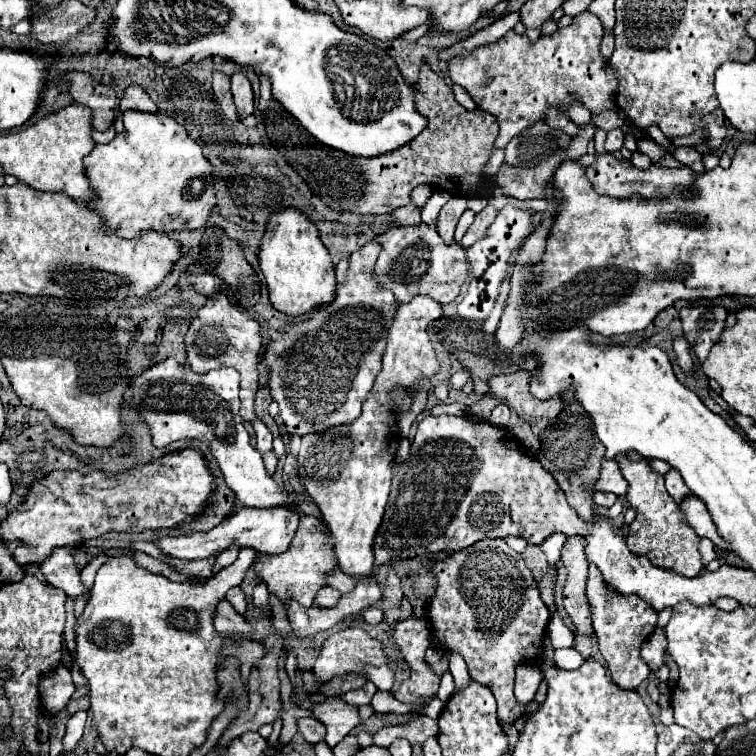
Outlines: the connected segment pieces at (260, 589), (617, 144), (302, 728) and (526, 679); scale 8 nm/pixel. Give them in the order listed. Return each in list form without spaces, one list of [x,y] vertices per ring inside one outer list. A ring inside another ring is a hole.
[[[257,582],[255,588],[253,588],[253,602],[255,606],[259,606],[263,610],[263,614],[271,614],[271,606],[267,602],[267,596],[269,596],[269,590],[267,590],[267,584],[265,582]]]
[[[621,128],[609,130],[609,132],[607,132],[607,138],[605,138],[605,150],[607,150],[607,152],[617,152],[617,150],[621,150],[623,138],[625,138],[625,132],[623,132]]]
[[[301,718],[298,720],[298,731],[310,744],[323,741],[326,735],[325,726],[315,718]]]
[[[519,664],[517,666],[517,678],[515,678],[515,698],[519,704],[529,704],[535,698],[535,692],[539,688],[539,682],[543,680],[543,674],[533,664]]]

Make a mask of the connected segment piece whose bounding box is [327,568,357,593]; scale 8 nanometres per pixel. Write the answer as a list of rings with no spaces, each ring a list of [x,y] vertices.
[[[335,568],[335,572],[329,572],[327,574],[329,578],[327,578],[327,584],[329,586],[333,586],[333,588],[344,588],[346,593],[349,593],[356,586],[357,581],[349,578],[347,574],[341,572],[341,570],[337,570]]]

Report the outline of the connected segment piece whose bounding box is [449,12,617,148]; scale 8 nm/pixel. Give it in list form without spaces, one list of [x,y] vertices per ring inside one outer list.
[[[591,12],[575,16],[567,28],[551,36],[541,36],[535,44],[529,44],[525,34],[519,36],[509,30],[501,40],[481,46],[465,58],[451,60],[449,78],[463,86],[481,110],[497,118],[499,138],[495,144],[497,148],[505,148],[507,142],[531,126],[531,122],[543,120],[547,106],[569,106],[571,94],[591,112],[615,107],[617,77],[609,66],[609,59],[601,58],[601,38],[601,22]]]

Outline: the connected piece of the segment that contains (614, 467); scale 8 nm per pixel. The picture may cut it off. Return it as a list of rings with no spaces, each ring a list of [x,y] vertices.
[[[603,460],[601,476],[599,476],[597,484],[595,484],[595,490],[613,492],[619,498],[625,498],[625,494],[627,494],[627,480],[623,478],[621,468],[619,468],[619,464],[615,460]]]

